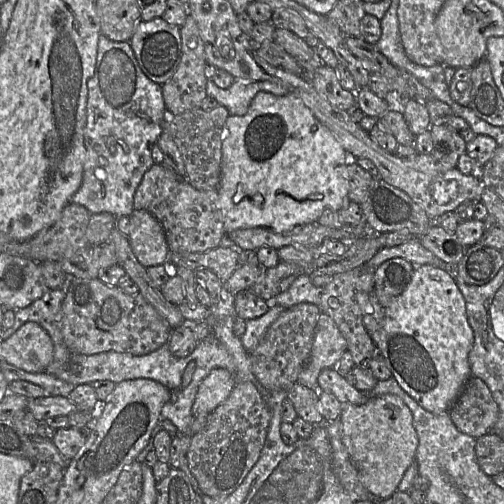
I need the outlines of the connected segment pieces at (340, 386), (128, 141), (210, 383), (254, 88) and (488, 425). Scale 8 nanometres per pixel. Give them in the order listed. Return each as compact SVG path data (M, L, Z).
M333 368L322 370L318 376L320 390L333 394L342 404L364 404L371 393L364 393L352 386L344 377Z
M101 34L98 40L95 69L88 81L83 179L71 203L85 207L91 215L108 213L115 218L130 215L135 210L133 205L135 191L145 172L155 164L151 148L162 133L165 112L162 86L151 81L143 73L130 43L116 42Z
M216 368L202 380L193 403L194 417L209 415L230 395L235 385L234 374L224 368Z
M208 79L206 85L207 96L225 107L232 116L245 115L258 92L268 92L277 96L290 93L286 88L269 81L235 79L229 88L222 89Z
M470 377L448 414L458 430L477 439L491 432L499 408L487 384Z

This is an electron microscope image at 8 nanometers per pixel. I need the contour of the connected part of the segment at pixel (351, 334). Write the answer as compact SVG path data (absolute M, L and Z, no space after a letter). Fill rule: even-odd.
M362 266L337 274L324 287L320 304L317 305L336 323L347 341L347 351L350 352L356 367L367 365L370 359L378 355L372 334L363 323L364 315L370 313L371 309L370 294L375 292L374 270L371 267Z

